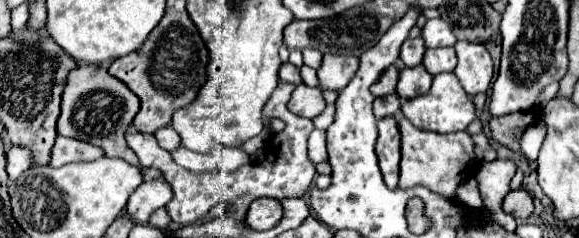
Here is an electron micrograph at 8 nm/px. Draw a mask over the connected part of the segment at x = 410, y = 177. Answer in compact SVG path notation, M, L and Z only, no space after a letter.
M404 116L398 118L400 138L402 138L402 160L400 160L400 182L398 188L412 188L424 184L426 188L442 194L454 196L460 182L474 174L476 154L470 134L456 132L456 134L436 134L424 132L408 124Z

